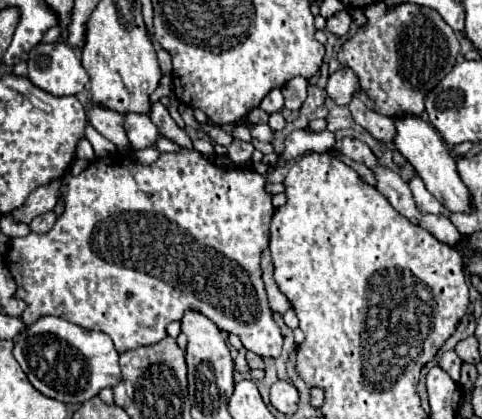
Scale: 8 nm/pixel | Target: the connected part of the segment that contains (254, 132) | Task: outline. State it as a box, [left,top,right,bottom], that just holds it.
[249,124,273,142]

